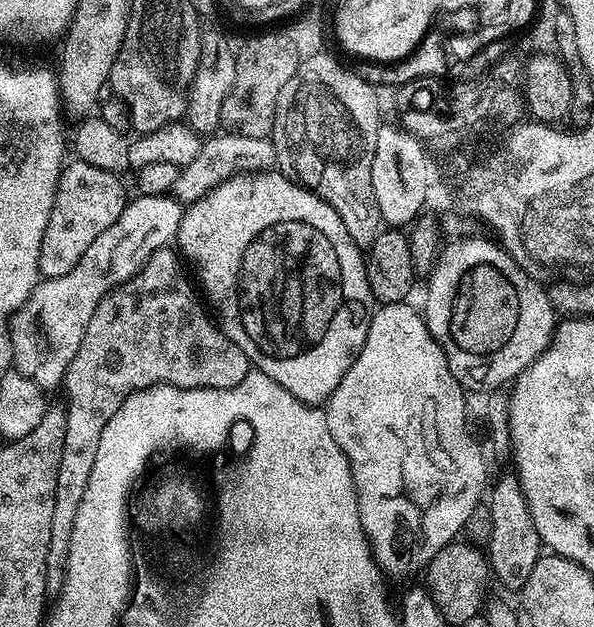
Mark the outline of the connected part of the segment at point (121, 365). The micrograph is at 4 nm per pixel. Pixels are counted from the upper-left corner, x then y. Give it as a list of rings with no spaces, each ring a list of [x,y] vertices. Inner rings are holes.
[[[175,248],[156,251],[129,281],[107,293],[102,303],[98,303],[98,311],[94,311],[90,318],[86,335],[82,335],[82,347],[78,347],[78,355],[70,359],[70,367],[62,382],[62,390],[68,396],[66,444],[62,446],[62,460],[58,466],[50,551],[46,555],[49,598],[59,598],[64,592],[78,509],[82,495],[86,495],[88,490],[90,471],[94,471],[94,458],[98,456],[102,431],[106,431],[106,423],[114,419],[114,411],[122,407],[131,393],[148,389],[151,385],[173,385],[179,389],[229,389],[238,387],[250,372],[248,356],[210,316],[193,282],[184,278],[184,269],[185,262]]]

